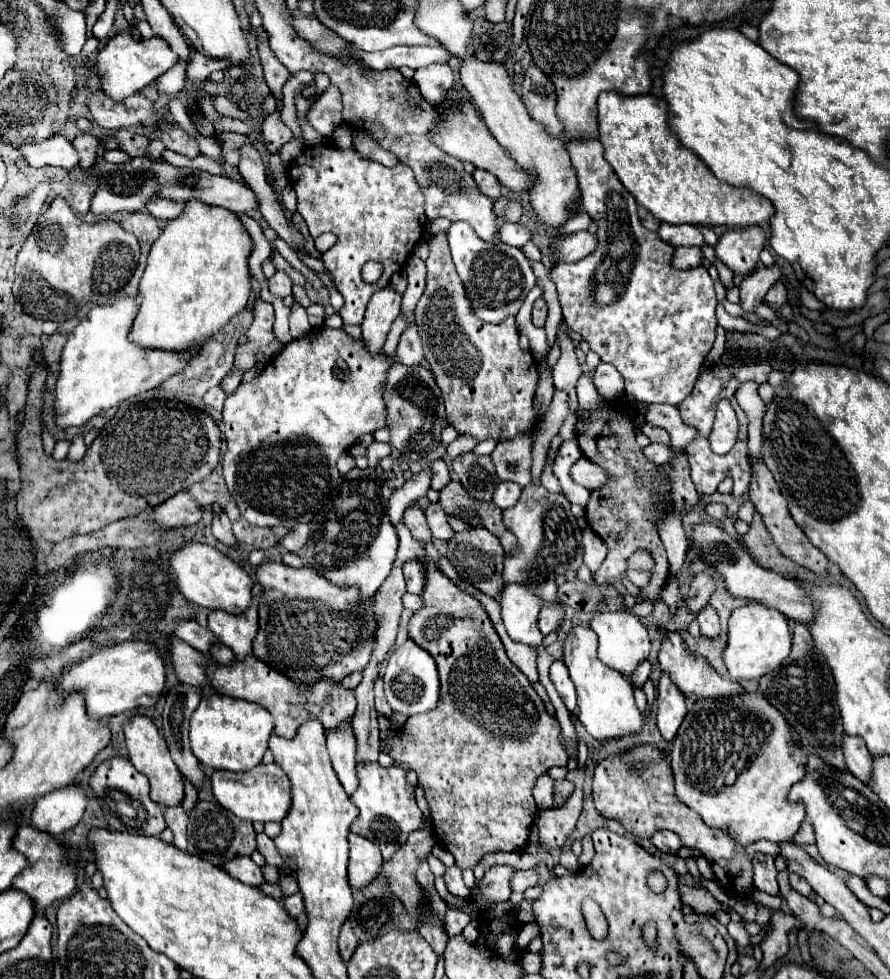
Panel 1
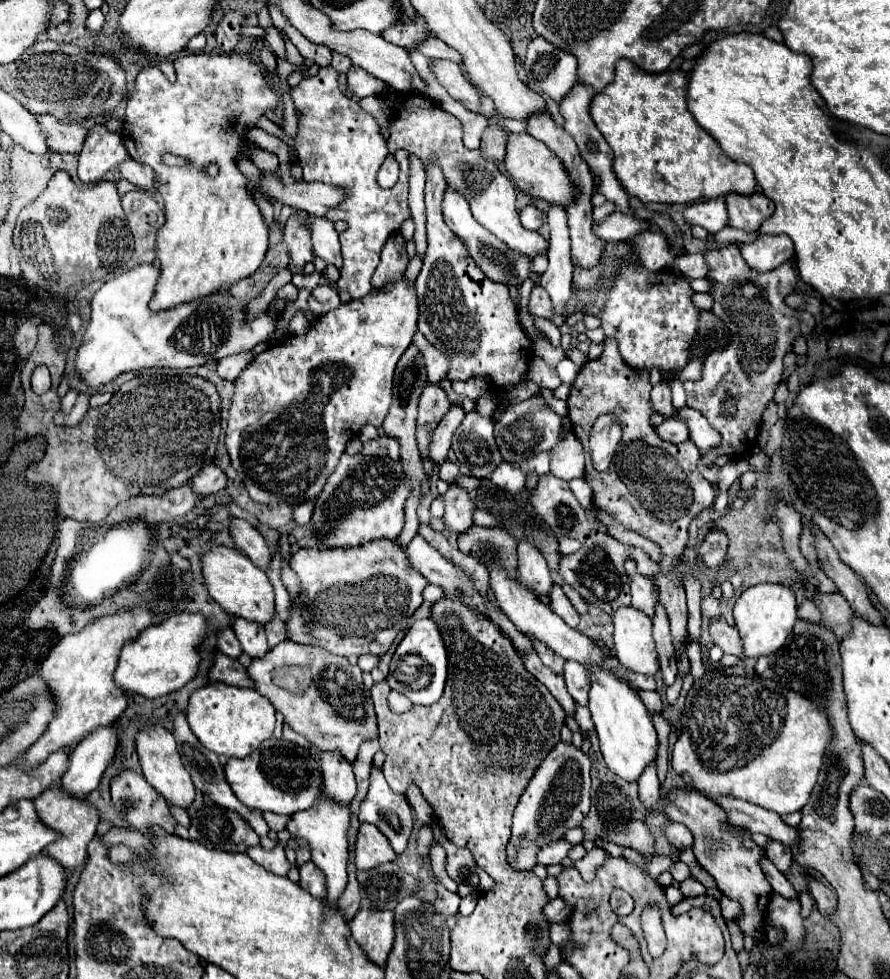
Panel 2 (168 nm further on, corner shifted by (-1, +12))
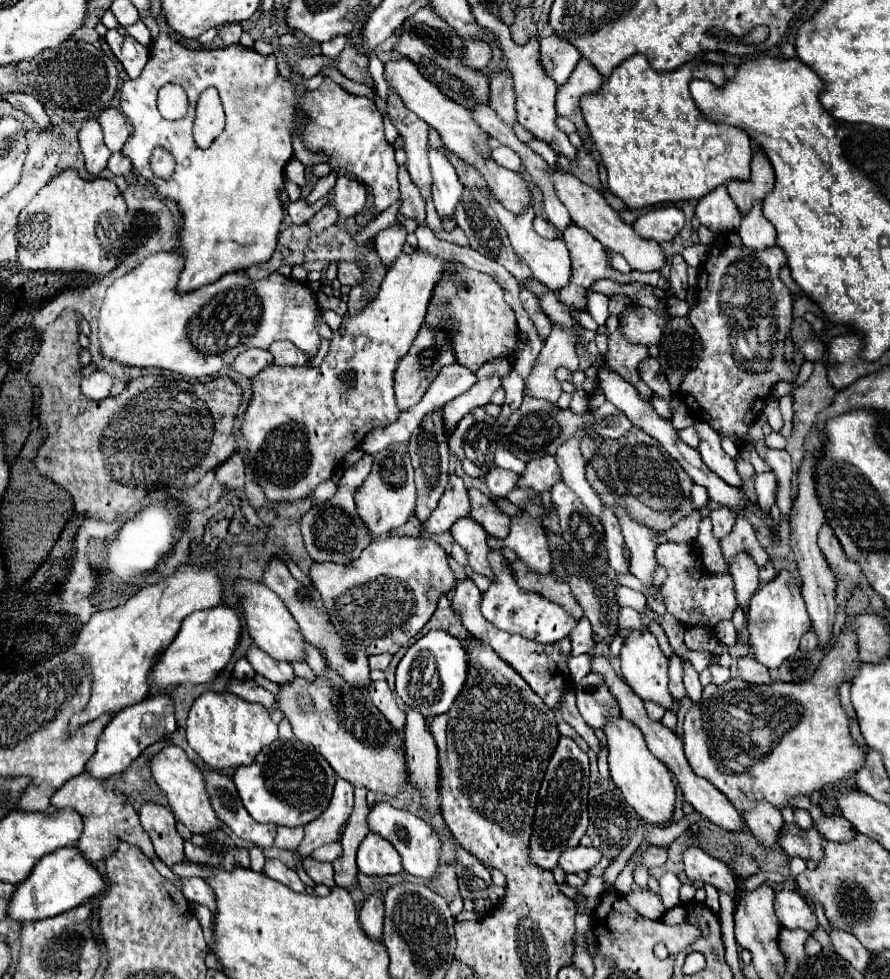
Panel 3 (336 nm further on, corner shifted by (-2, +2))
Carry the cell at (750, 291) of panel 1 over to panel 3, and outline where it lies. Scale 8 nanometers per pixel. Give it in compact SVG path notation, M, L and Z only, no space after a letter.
M754 203L752 209L742 217L738 233L742 243L752 251L762 251L776 245L776 231L772 223L762 215L762 203Z

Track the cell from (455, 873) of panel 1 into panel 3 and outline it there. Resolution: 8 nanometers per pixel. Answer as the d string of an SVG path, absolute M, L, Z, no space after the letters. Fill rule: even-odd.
M458 847L456 873L458 873L460 895L464 899L474 901L474 899L482 897L482 899L490 899L494 905L498 905L502 901L502 897L506 895L504 887L496 887L492 883L492 877L488 873L488 869L484 867L484 863L462 847ZM496 897L498 897L498 901L496 901Z

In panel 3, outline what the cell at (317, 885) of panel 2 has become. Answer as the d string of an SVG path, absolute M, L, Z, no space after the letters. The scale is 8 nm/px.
M306 857L302 861L302 867L304 871L316 881L316 883L324 883L328 887L334 887L334 869L332 869L332 863L326 863L326 861L316 861L312 857Z

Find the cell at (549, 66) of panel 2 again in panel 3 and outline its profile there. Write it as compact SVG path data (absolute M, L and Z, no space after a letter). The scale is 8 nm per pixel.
M550 35L540 39L542 67L560 85L570 77L576 63L580 61L580 51L560 35Z

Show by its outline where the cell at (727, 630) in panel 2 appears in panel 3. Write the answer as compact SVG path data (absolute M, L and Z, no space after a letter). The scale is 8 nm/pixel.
M742 657L738 661L738 669L740 669L740 677L748 683L754 683L754 685L768 685L768 683L774 683L774 679L770 677L768 673L768 667L760 665L756 659L752 657Z

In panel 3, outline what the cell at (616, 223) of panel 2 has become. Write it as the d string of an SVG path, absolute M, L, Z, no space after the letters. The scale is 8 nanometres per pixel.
M664 205L664 207L652 209L640 215L638 221L634 223L634 229L638 235L658 243L672 241L682 227L684 227L684 213L676 205Z

